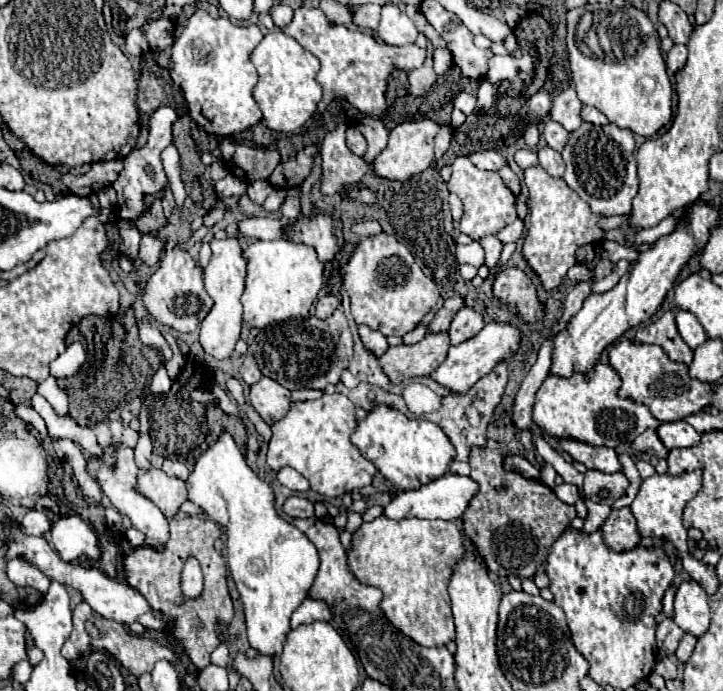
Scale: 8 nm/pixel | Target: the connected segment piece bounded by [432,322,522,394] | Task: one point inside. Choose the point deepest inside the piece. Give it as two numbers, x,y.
467,362

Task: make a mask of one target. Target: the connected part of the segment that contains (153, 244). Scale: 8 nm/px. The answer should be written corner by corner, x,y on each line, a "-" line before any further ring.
142,236
142,246
140,246
140,262
154,266
162,256
162,240
156,236

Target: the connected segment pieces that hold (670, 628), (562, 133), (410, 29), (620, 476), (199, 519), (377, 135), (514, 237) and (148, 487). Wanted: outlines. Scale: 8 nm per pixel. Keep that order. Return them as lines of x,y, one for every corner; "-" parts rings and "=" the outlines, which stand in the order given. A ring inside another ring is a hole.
666,618
664,622
658,624
658,632
656,632
656,640
658,640
658,648
662,654
672,654
676,652
676,646
682,638
684,630
672,620
672,618
=
546,120
546,126
544,126
544,138
546,138
546,144
552,146
554,150
562,152
566,142
568,142
568,136
570,132
564,130
564,126
560,126
558,122
554,120
=
384,4
378,34
390,46
406,46
406,44
416,42
418,30
400,6
=
588,470
584,474
584,498
600,504
614,504
622,492
628,488
628,478
624,472
604,474
598,470
=
176,516
170,520
170,540
162,550
140,546
132,554
124,556
122,562
128,586
138,590
148,600
152,610
170,618
168,632
178,640
198,670
208,666
212,650
220,644
220,636
230,628
234,616
232,598
226,586
226,564
224,558
214,550
214,542
220,536
220,526
204,516
-
190,556
200,562
204,574
204,590
196,598
186,598
180,590
182,570
=
364,116
354,126
362,132
362,136
368,142
368,150
364,154
364,160
368,164
372,164
376,160
376,156
388,146
388,130
386,130
382,120
372,118
372,116
=
516,220
514,224
502,228
500,232
496,232
494,236
502,242
502,244
508,244
508,242
518,242
522,238
522,232
524,232
524,222
522,220
=
152,468
138,476
136,486
146,498
150,498
162,514
170,520
182,502
186,502
186,486
184,480
168,476
162,468

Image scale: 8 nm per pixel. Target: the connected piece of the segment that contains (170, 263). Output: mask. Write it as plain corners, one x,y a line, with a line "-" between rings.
176,248
166,250
166,256
162,258
158,270
146,282
142,298
150,318
176,332
194,332
214,306
212,298
204,290
202,270
196,266
196,262
190,258
188,252

